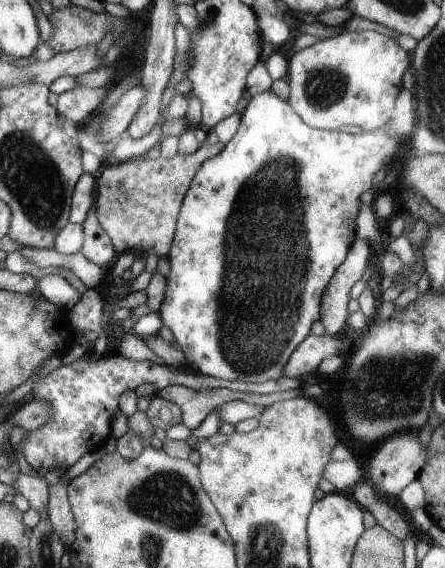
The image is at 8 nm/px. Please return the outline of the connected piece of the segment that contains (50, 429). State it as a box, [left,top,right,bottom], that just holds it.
[21,355,195,468]

